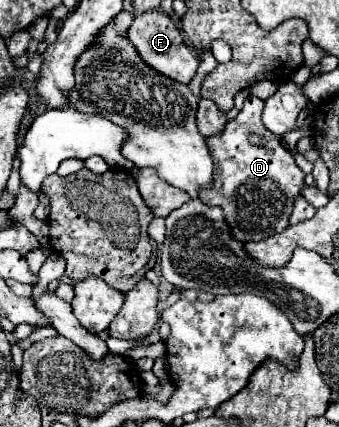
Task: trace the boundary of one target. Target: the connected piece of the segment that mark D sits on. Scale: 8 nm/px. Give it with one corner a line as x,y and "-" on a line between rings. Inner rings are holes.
249,95
239,115
227,121
221,133
207,137
215,171
213,185
199,191
199,199
207,205
221,205
225,219
231,223
233,233
237,233
241,241
261,241
281,233
289,225
293,197
297,197
301,185
305,185
303,171
297,167
291,153
283,147
281,137
265,129
261,123
261,113
263,101
255,95
-
251,135
261,137
259,147
249,141

